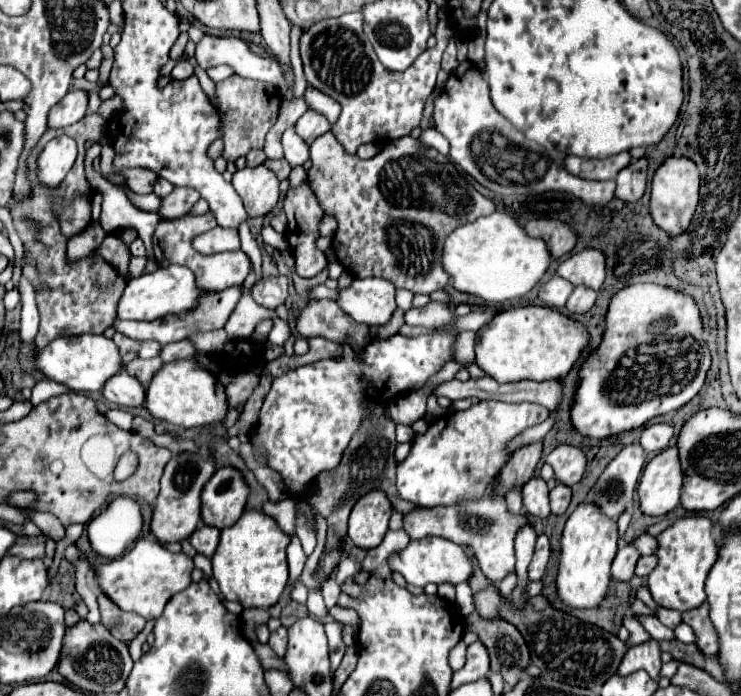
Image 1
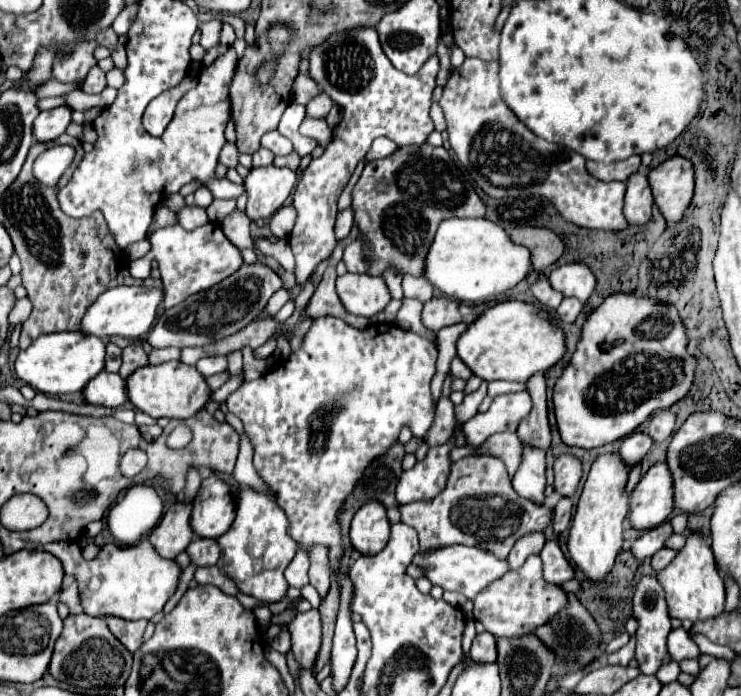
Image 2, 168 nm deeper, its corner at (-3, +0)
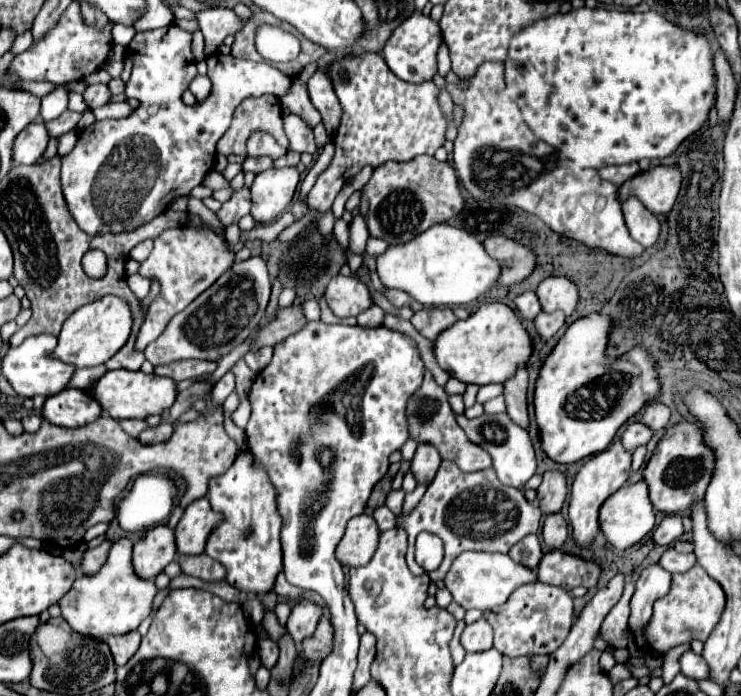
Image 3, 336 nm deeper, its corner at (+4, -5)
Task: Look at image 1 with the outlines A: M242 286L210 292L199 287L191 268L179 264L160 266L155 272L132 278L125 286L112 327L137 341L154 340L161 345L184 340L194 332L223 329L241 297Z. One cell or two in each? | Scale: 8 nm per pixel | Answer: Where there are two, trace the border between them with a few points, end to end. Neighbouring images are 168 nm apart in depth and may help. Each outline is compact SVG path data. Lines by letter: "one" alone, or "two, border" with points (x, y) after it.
A: two, border (210, 293), (189, 312), (168, 314), (151, 321), (117, 317)

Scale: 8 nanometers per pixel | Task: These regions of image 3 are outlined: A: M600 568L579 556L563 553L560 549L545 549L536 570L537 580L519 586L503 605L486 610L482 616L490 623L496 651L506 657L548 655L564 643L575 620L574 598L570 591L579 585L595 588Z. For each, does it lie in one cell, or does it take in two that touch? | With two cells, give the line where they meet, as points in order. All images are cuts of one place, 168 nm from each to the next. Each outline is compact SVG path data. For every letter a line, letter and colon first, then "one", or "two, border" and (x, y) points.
A: two, border (537, 580), (559, 586), (569, 592)

